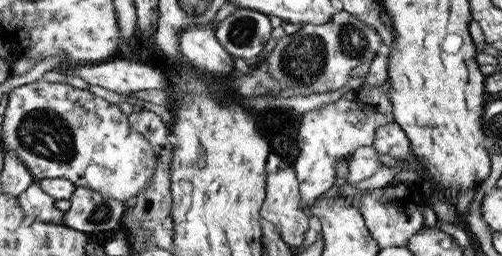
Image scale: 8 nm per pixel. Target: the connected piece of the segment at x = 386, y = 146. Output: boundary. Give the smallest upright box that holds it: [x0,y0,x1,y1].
[374,120,412,161]

